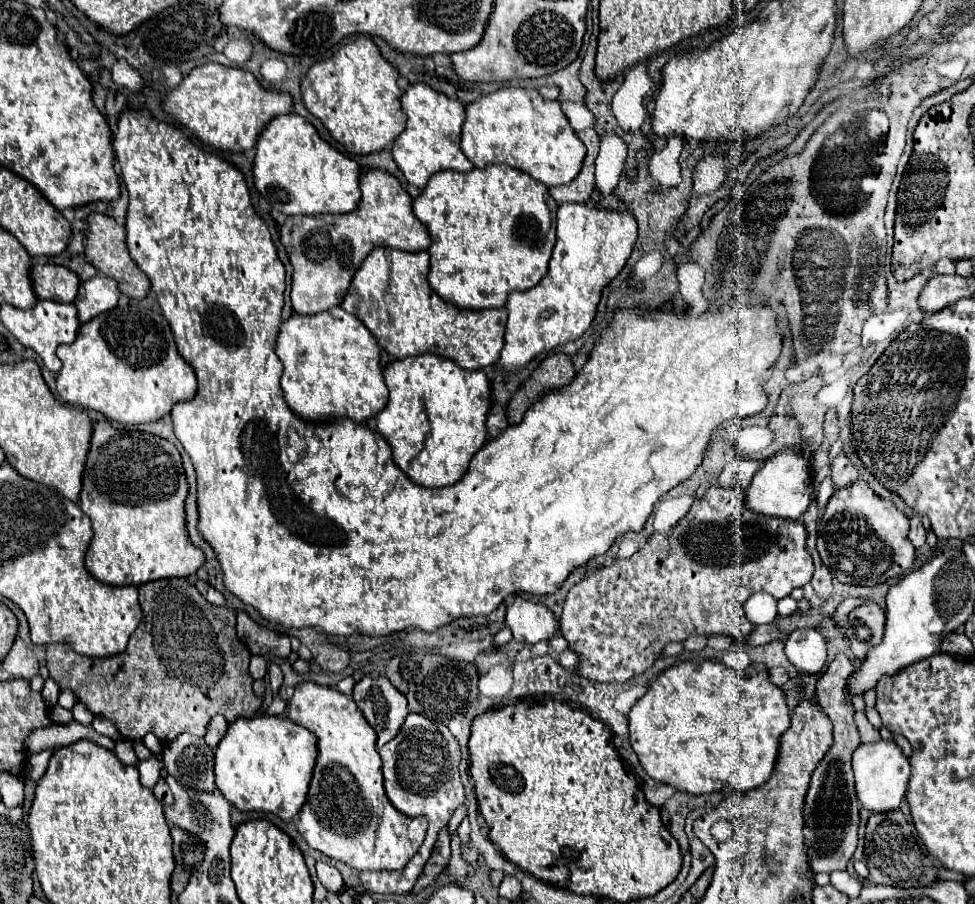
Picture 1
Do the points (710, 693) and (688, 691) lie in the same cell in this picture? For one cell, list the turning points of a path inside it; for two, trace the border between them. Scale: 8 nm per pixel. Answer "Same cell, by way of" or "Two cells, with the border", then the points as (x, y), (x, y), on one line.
Same cell, by way of (699, 695)

